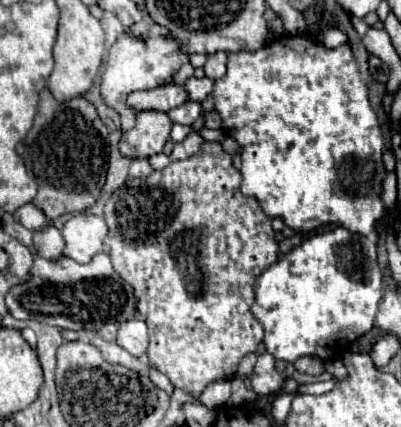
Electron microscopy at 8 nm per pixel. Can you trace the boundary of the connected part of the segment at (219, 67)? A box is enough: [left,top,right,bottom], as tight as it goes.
[205,52,227,80]

